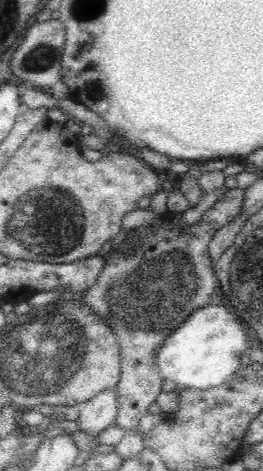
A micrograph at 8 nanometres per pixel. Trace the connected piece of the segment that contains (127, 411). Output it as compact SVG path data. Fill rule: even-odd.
M230 189L226 190L214 203L214 205L202 216L201 220L199 220L196 224L194 224L190 229L186 231L179 231L175 226L175 218L176 215L171 214L161 214L155 215L154 221L157 221L158 217L160 216L160 228L151 236L151 222L145 224L144 226L140 226L134 230L128 231L126 236L126 241L137 241L137 239L142 239L142 246L136 251L136 254L129 254L125 256L125 251L127 251L128 247L125 244L122 244L119 249L111 251L104 257L104 266L99 274L99 277L96 279L96 282L93 284L93 287L89 287L84 293L78 295L78 298L82 301L87 309L93 310L101 320L107 323L107 326L111 328L111 330L115 333L117 340L120 344L120 356L121 356L121 374L120 374L120 381L116 385L117 390L117 401L118 401L118 410L117 415L114 421L114 424L121 427L125 431L133 431L138 427L139 419L147 413L147 407L155 401L155 397L159 395L161 391L161 383L163 383L164 378L156 367L154 367L154 354L155 351L162 345L162 342L171 336L173 331L176 331L182 324L185 319L188 319L191 316L192 311L199 310L199 307L204 307L205 305L210 304L210 297L214 293L218 293L218 276L213 274L215 272L214 265L209 260L209 254L207 254L209 244L211 243L213 234L218 229L221 229L224 225L227 225L232 219L239 217L239 214L242 212L243 209L243 200L245 199L245 192L241 189Z

